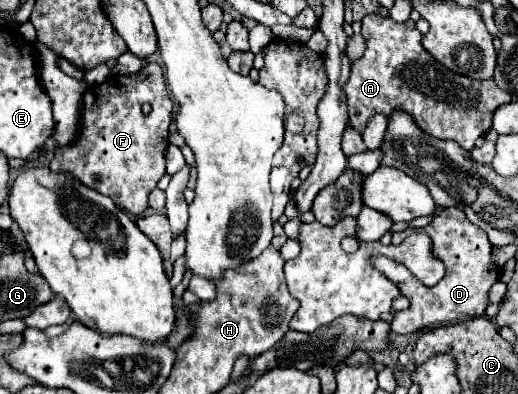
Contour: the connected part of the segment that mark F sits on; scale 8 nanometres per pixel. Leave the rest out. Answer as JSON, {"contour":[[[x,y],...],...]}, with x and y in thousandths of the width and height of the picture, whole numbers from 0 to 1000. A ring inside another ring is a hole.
{"contour":[[[282,160],[255,190],[216,190],[197,216],[166,226],[151,358],[112,373],[97,429],[135,439],[158,470],[208,495],[255,546],[274,546],[286,530],[290,485],[320,439],[317,383],[324,373],[328,282],[332,251],[305,160]],[[278,261],[293,266],[290,292],[274,287]]]}

